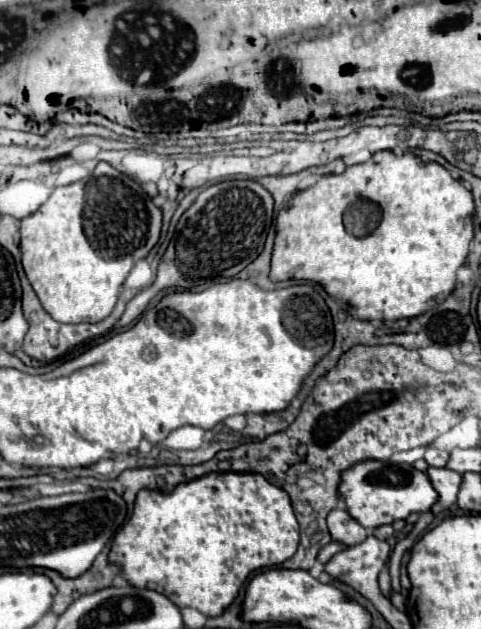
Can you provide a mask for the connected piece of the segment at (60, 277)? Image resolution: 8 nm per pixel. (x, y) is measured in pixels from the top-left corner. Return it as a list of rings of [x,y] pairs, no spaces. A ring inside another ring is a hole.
[[[98,163],[88,179],[58,187],[36,213],[22,219],[22,265],[44,309],[56,321],[98,323],[112,313],[130,269],[152,251],[160,239],[160,231],[162,211],[152,203],[148,193],[132,177],[108,163]]]

